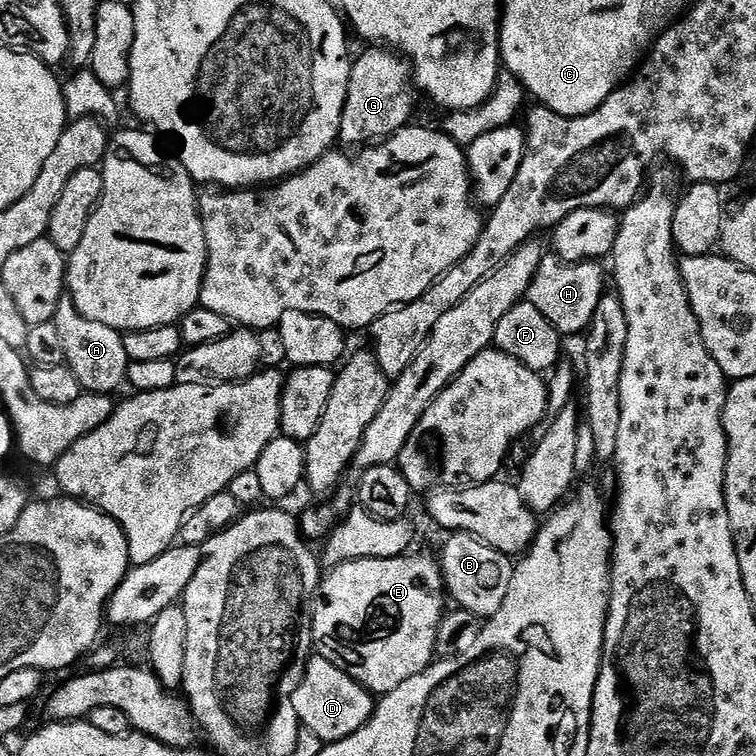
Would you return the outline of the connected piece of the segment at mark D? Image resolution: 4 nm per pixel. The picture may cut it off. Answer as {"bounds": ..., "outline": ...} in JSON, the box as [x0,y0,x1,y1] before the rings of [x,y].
{"bounds":[292,654,374,742],"outline":[[[316,654],[304,667],[304,676],[292,695],[292,705],[301,725],[307,731],[321,742],[331,742],[346,738],[366,726],[372,716],[374,696],[356,680],[349,678],[345,672],[338,670],[338,666]]]}

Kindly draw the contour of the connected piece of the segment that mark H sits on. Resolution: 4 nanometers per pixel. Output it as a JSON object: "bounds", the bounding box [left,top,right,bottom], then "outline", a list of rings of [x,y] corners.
{"bounds":[527,254,606,337],"outline":[[[545,254],[538,274],[528,288],[527,303],[538,306],[544,317],[560,331],[561,337],[587,333],[598,310],[598,302],[606,295],[604,272],[600,267],[596,262],[568,264],[558,255]]]}

